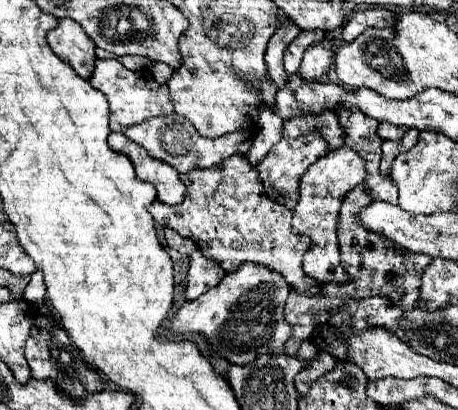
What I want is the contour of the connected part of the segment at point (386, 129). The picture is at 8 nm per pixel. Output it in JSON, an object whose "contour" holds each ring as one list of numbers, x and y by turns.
{"contour":[[381,122,377,134,379,134,383,140,397,140,397,138,405,136,405,130,407,130,407,128,399,128,399,126,393,126,393,124,389,124,389,122]]}

